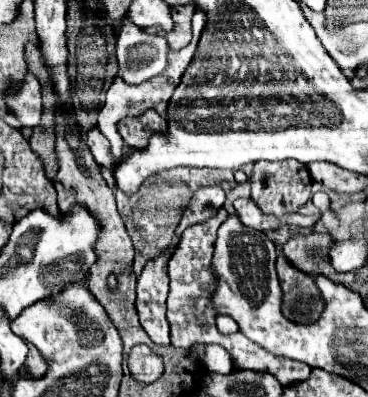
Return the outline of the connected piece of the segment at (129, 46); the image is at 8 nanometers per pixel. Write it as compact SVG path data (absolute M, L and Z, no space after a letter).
M131 18L121 20L119 42L117 42L117 62L119 76L129 84L145 82L165 70L165 54L169 48L163 38L151 36L133 24Z

